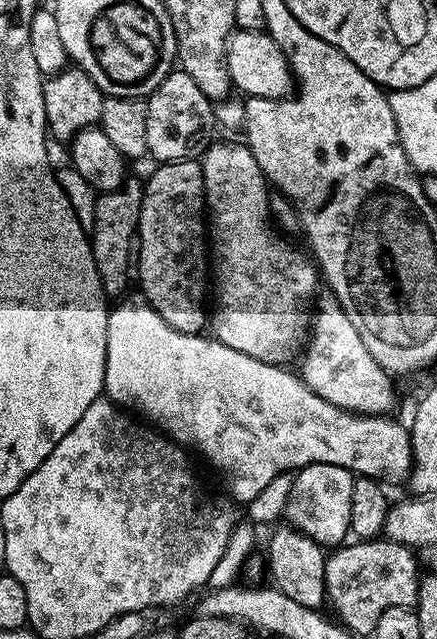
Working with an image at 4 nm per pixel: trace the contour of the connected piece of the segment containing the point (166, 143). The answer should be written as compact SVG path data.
M180 69L171 70L168 77L146 99L148 109L148 155L159 164L201 156L211 142L214 131L215 104Z

